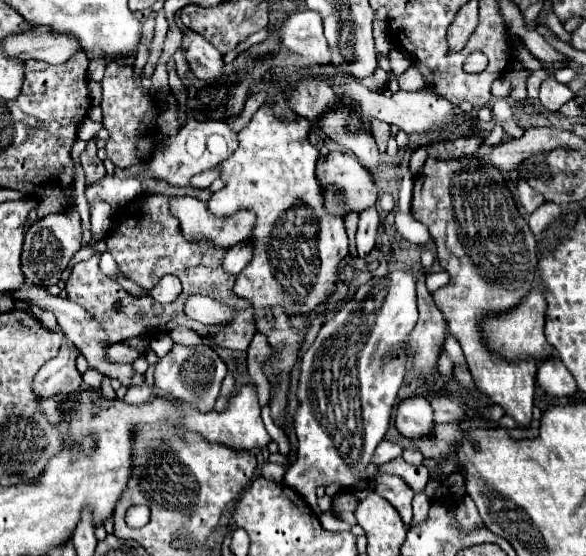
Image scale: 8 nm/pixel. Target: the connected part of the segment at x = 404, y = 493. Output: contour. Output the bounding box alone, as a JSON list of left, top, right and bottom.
[374,473,414,525]

